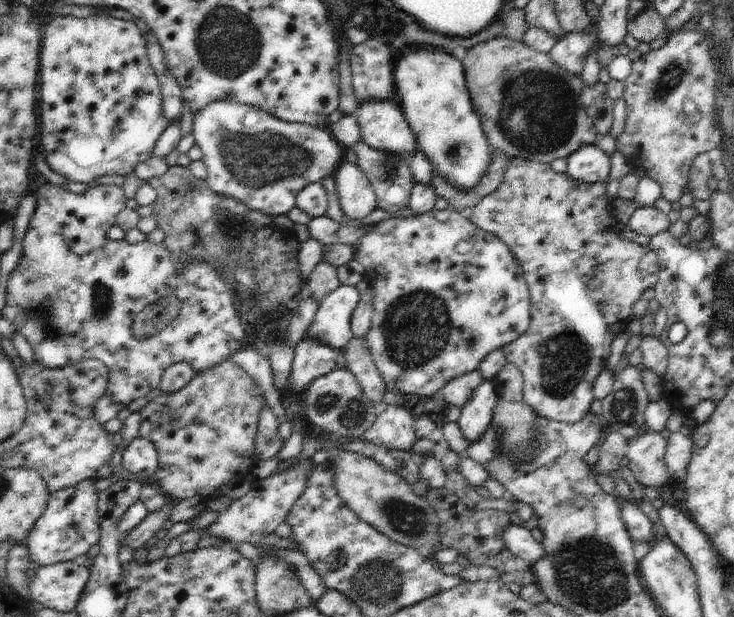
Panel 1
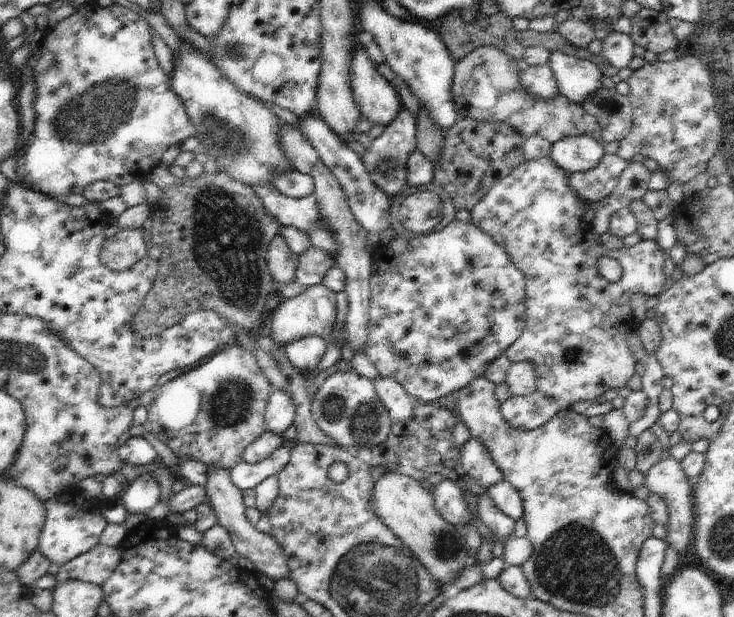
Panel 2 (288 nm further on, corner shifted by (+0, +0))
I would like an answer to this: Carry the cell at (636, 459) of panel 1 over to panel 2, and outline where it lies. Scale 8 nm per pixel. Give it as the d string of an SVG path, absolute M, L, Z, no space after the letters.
M663 456L663 460L659 460L657 464L653 464L643 476L645 476L643 486L651 494L657 494L665 502L665 506L669 508L669 524L667 524L665 542L683 558L685 546L691 542L691 536L693 536L693 504L695 504L693 482L687 480L685 472L681 470L681 464L675 458L667 458L667 456Z

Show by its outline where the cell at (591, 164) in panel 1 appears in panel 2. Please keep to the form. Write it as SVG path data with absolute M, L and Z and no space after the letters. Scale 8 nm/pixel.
M591 136L563 138L551 146L547 156L567 174L583 174L593 170L605 156L601 146L603 144Z

